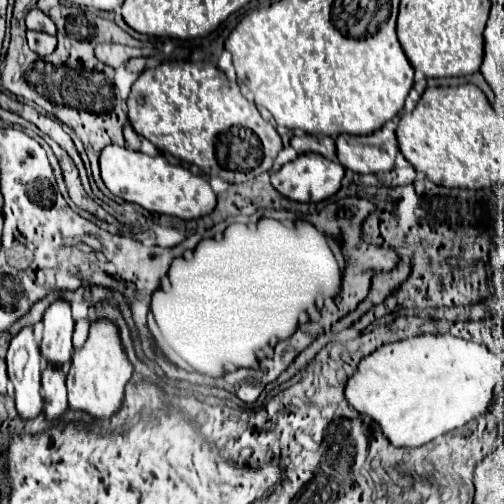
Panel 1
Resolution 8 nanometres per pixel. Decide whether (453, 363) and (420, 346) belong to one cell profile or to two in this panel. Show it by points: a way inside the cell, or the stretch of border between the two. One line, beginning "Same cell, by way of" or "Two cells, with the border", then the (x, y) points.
Same cell, by way of (437, 347)

